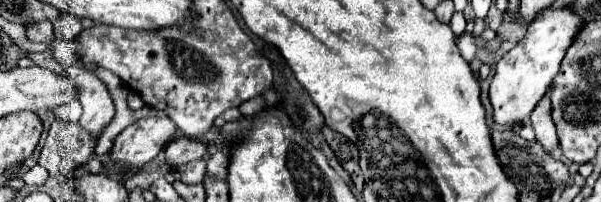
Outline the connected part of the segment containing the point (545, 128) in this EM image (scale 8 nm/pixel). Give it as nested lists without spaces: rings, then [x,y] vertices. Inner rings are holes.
[[[545,95],[535,109],[531,111],[531,125],[535,131],[537,141],[541,143],[541,147],[547,153],[553,153],[559,147],[559,139],[555,133],[555,125],[551,121],[551,103],[549,103],[549,95]]]

